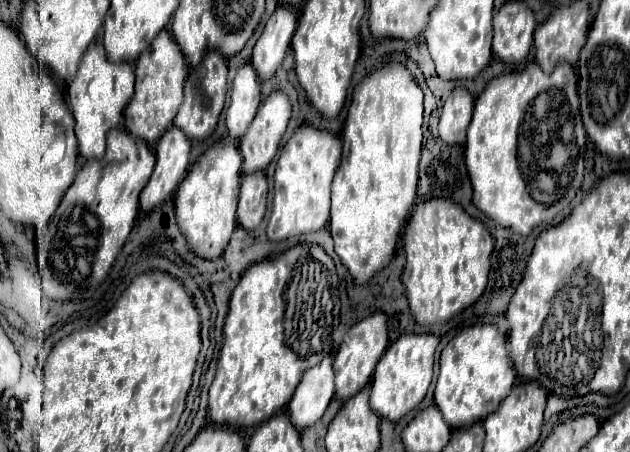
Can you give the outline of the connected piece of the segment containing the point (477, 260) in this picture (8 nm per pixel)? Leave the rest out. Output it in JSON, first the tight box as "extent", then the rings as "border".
{"extent":[402,199,492,323],"border":[[[428,199],[416,205],[404,229],[406,265],[402,273],[410,313],[416,323],[444,323],[476,303],[488,283],[492,249],[488,229],[472,219],[458,203],[450,199]]]}

